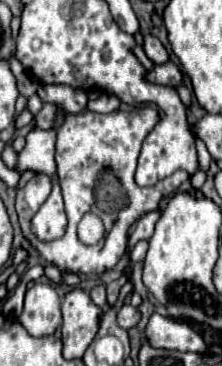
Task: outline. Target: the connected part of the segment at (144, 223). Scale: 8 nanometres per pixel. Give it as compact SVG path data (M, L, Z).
M153 210L149 214L145 214L133 228L133 232L129 234L129 240L127 240L127 252L131 252L131 246L135 246L135 242L139 240L149 240L151 234L153 234L153 226L155 222L159 220L159 210Z

